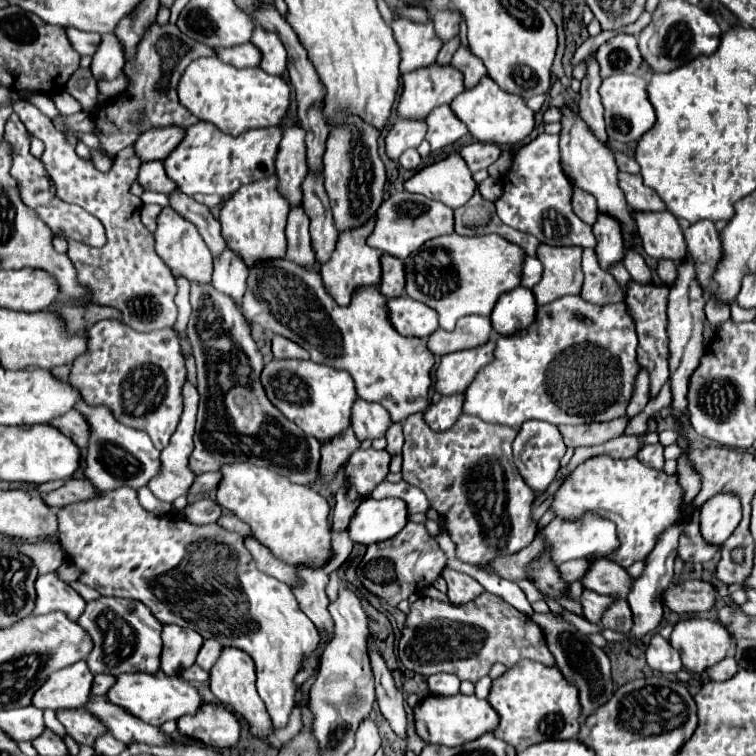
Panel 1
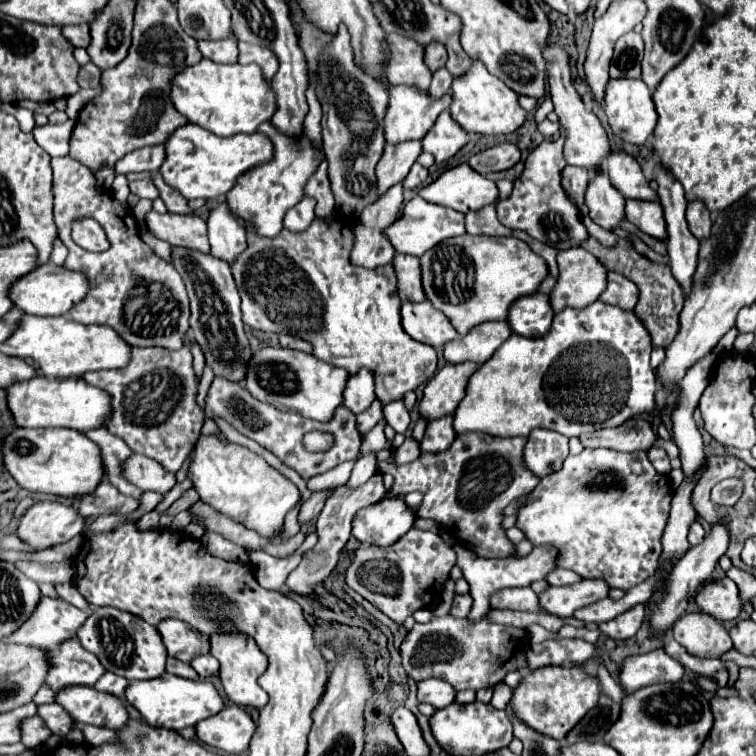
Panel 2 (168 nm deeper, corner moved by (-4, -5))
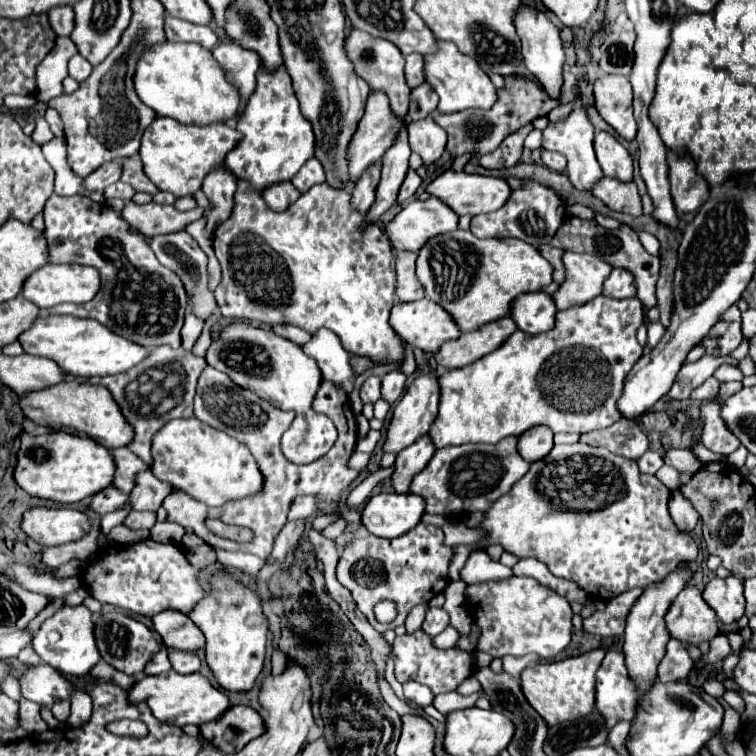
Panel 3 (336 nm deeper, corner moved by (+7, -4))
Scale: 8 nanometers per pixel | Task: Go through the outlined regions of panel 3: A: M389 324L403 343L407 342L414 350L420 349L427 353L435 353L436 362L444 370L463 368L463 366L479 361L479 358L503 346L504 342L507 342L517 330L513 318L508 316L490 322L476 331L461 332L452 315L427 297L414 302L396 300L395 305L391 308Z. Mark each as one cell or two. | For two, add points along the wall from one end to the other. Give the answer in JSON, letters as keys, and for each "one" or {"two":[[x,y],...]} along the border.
{"A":{"two":[[463,333],[456,339],[446,341],[436,353]]}}

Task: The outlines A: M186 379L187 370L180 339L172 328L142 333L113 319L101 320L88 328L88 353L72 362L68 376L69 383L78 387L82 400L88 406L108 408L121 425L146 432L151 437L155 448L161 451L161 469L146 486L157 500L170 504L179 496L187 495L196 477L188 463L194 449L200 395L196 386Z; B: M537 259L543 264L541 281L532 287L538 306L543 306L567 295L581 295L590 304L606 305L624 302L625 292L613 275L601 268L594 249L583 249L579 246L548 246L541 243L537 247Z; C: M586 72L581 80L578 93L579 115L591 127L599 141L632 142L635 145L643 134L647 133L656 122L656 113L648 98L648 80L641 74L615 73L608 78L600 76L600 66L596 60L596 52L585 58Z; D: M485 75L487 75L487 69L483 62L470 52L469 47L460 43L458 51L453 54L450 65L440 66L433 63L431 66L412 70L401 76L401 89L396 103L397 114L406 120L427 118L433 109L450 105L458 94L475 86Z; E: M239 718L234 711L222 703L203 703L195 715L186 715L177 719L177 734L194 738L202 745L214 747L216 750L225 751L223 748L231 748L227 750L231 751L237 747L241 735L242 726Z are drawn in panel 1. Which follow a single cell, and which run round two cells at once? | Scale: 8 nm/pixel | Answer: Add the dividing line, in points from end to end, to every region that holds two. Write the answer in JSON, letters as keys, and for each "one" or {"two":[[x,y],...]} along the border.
{"A":{"two":[[186,380],[181,386],[183,407],[181,415],[169,438],[168,444],[162,451]]},"B":{"two":[[584,249],[581,252],[583,281],[580,294]]},"C":{"two":[[602,79],[597,91],[603,106],[605,133],[609,140]]},"D":{"two":[[450,65],[456,68],[462,75],[463,85],[466,88]]},"E":"one"}

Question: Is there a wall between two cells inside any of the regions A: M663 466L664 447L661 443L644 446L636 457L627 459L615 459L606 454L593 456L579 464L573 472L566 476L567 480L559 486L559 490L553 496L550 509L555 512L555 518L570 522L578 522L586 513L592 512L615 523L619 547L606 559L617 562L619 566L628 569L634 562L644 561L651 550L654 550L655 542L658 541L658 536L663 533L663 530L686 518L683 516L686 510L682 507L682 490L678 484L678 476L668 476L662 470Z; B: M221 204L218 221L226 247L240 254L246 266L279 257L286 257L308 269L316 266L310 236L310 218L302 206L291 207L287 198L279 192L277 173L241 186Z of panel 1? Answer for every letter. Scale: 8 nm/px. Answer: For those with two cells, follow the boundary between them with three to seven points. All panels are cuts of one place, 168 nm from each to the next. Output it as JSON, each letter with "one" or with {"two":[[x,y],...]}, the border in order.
{"A":{"two":[[635,457],[650,467],[661,469]]},"B":{"two":[[291,207],[285,222],[286,256]]}}

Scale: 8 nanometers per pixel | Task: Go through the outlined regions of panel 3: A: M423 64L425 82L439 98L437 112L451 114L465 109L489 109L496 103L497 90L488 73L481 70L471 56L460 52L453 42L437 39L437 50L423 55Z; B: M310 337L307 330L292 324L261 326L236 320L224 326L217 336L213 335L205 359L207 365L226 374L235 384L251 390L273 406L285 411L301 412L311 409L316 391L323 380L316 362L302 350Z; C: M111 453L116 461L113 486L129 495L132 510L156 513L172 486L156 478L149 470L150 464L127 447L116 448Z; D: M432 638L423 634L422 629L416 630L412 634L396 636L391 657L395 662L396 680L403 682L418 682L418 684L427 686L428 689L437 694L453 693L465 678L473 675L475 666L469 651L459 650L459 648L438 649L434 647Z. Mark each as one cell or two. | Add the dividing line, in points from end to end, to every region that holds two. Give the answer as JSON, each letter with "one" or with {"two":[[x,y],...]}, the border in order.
{"A":"one","B":{"two":[[270,326],[275,333],[286,337],[301,347]]},"C":{"two":[[148,470],[144,470],[135,479],[134,486],[129,494]]},"D":"one"}

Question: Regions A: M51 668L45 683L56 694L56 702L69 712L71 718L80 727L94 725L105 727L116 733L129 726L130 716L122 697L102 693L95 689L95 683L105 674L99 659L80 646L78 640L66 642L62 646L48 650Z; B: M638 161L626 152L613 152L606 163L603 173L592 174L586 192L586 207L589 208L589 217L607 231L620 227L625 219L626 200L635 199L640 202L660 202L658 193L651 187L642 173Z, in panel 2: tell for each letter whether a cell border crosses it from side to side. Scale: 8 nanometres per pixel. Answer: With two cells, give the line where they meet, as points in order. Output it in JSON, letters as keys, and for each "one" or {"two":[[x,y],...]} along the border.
{"A":{"two":[[93,686],[74,685],[60,690],[57,694]]},"B":{"two":[[604,172],[608,181],[626,199]]}}

